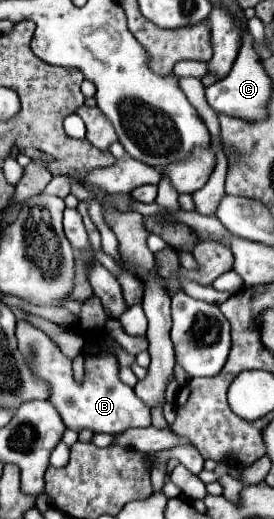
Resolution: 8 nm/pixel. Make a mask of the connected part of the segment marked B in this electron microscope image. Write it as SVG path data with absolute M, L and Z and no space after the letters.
M29 322L17 324L17 340L19 350L29 364L29 368L43 380L51 384L51 398L49 402L55 404L57 412L61 414L67 428L75 428L77 432L89 428L93 432L105 434L121 434L129 428L145 428L151 426L151 410L139 402L133 388L123 384L117 376L117 358L113 354L95 354L85 360L85 382L77 384L73 380L71 360L63 356L63 352L53 344L53 340L41 332L39 328L31 326Z

